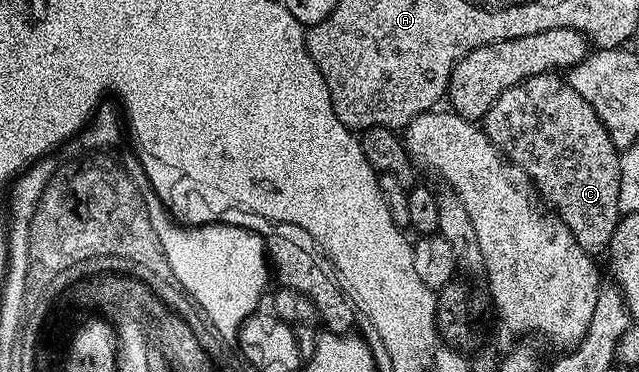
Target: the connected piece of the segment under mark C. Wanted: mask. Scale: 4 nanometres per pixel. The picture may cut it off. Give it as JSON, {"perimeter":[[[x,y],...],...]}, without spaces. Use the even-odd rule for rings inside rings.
{"perimeter":[[[559,73],[539,74],[533,78],[528,78],[524,82],[518,83],[516,86],[506,88],[506,92],[502,92],[502,96],[498,96],[498,100],[494,100],[494,104],[489,108],[487,114],[482,119],[482,129],[487,134],[489,140],[500,149],[501,155],[513,166],[517,166],[528,175],[528,181],[538,191],[539,197],[549,202],[551,209],[555,211],[561,222],[565,222],[570,228],[570,232],[578,240],[578,244],[586,253],[593,256],[600,256],[605,253],[610,244],[610,240],[614,236],[614,228],[622,217],[622,211],[618,204],[618,188],[620,187],[620,155],[612,138],[606,132],[606,128],[602,124],[602,120],[594,112],[594,108],[590,108],[590,104],[582,96],[578,96],[578,92],[574,92],[574,88],[570,88],[570,84]]]}

